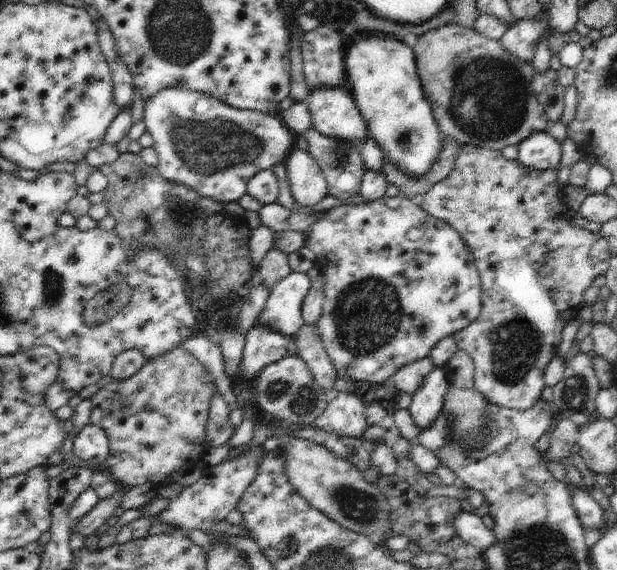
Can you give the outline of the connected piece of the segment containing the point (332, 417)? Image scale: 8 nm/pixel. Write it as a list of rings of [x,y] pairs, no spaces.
[[[336,393],[332,395],[330,403],[318,415],[312,423],[310,429],[324,429],[328,433],[340,435],[340,437],[352,437],[360,439],[366,431],[366,407],[360,403],[356,395],[346,395],[346,393]]]

